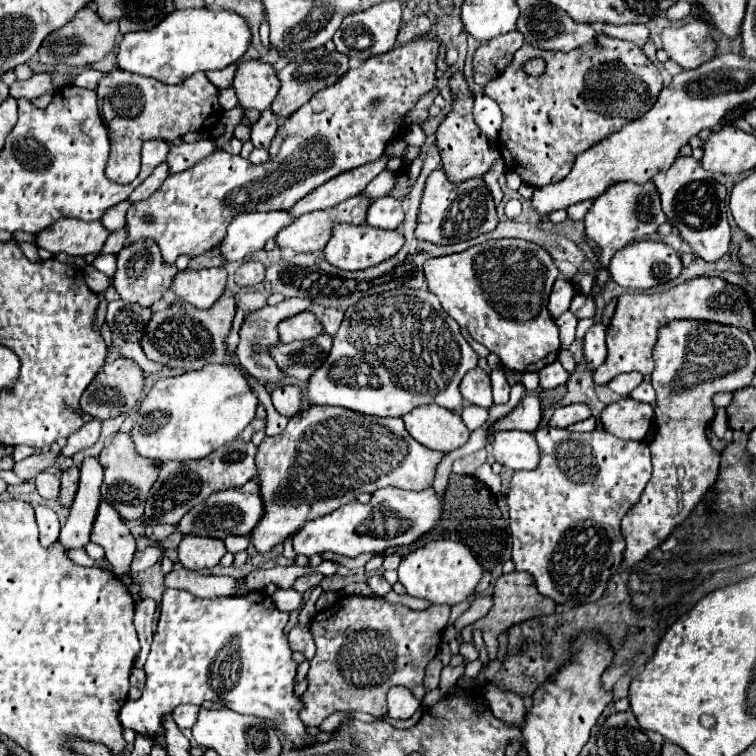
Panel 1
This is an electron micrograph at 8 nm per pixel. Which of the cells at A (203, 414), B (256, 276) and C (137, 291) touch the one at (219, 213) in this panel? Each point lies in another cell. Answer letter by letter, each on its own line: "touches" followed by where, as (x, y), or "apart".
A: apart
B: apart
C: touches (157, 247)

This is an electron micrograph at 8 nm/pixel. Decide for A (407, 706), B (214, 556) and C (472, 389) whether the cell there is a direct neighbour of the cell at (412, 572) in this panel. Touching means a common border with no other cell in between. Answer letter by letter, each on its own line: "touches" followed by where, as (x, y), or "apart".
A: apart
B: apart
C: apart

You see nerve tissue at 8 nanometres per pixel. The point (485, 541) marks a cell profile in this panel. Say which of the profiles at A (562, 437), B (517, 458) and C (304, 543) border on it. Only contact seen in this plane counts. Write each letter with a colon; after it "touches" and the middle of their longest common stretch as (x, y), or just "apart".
A: touches (510, 538)
B: apart
C: touches (439, 517)

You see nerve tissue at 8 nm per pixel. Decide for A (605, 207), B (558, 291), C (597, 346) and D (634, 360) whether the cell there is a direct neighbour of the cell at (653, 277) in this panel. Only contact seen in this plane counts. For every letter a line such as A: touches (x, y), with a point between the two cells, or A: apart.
A: touches (634, 241)
B: apart
C: apart
D: touches (636, 290)

